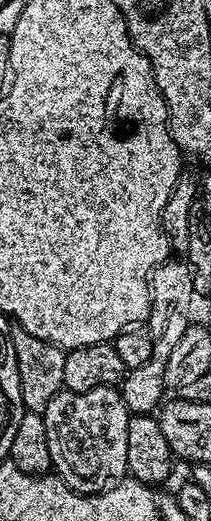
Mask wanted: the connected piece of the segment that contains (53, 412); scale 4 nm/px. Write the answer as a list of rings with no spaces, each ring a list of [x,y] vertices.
[[[100,386],[86,394],[62,389],[41,414],[52,468],[72,491],[96,495],[126,478],[127,421],[131,413],[118,388]]]

